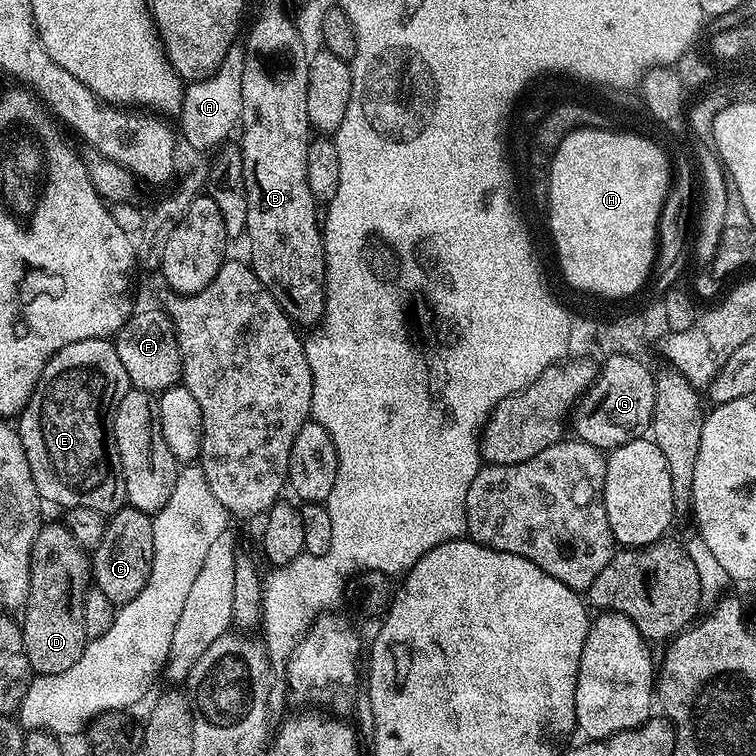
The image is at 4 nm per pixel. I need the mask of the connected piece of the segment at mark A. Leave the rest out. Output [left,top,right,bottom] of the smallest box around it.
[178,46,246,150]

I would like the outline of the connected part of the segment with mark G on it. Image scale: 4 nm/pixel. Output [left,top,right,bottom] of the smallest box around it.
[570,351,655,450]

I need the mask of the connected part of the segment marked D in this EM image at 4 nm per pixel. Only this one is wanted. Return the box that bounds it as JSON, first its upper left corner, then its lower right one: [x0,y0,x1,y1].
[20,523,90,675]

